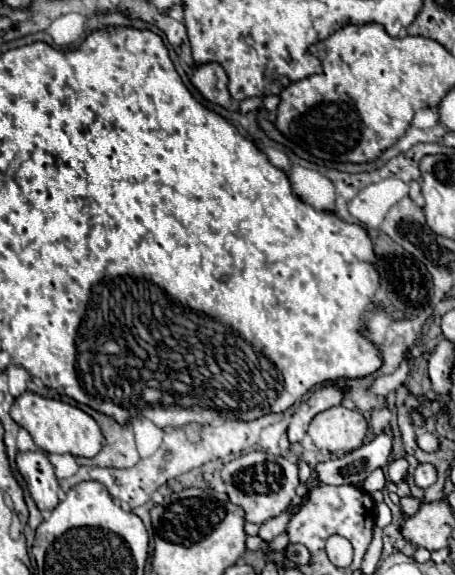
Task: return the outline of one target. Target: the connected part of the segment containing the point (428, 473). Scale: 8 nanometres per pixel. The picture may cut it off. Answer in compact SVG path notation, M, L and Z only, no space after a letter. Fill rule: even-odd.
M420 463L418 467L416 467L416 471L414 471L414 481L416 481L416 485L418 487L422 487L422 489L426 489L426 487L430 487L434 481L436 481L436 467L434 465L430 465L430 463Z

